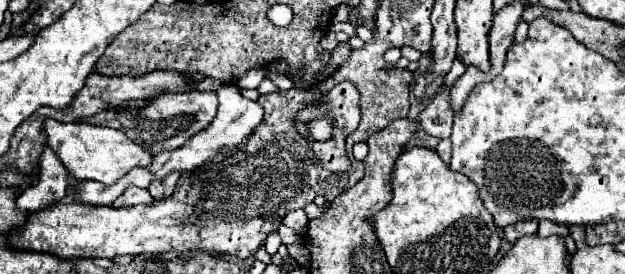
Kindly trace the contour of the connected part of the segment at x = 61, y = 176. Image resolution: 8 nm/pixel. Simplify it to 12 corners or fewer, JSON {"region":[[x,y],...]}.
{"region":[[42,150],[40,178],[16,200],[38,212],[66,196],[68,172],[58,156]]}

